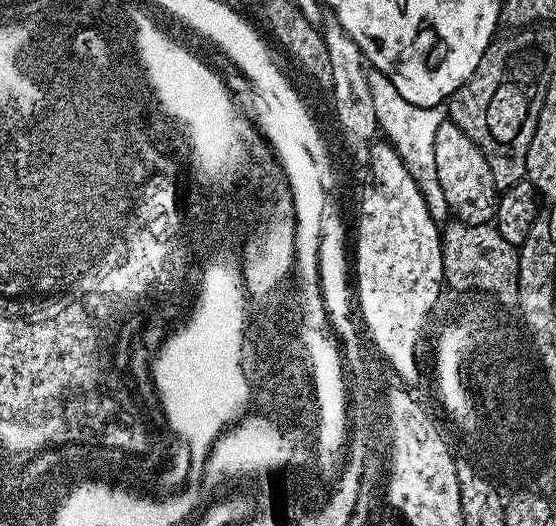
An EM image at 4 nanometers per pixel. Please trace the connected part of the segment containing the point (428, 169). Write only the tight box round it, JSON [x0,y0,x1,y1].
[367,69,451,224]

